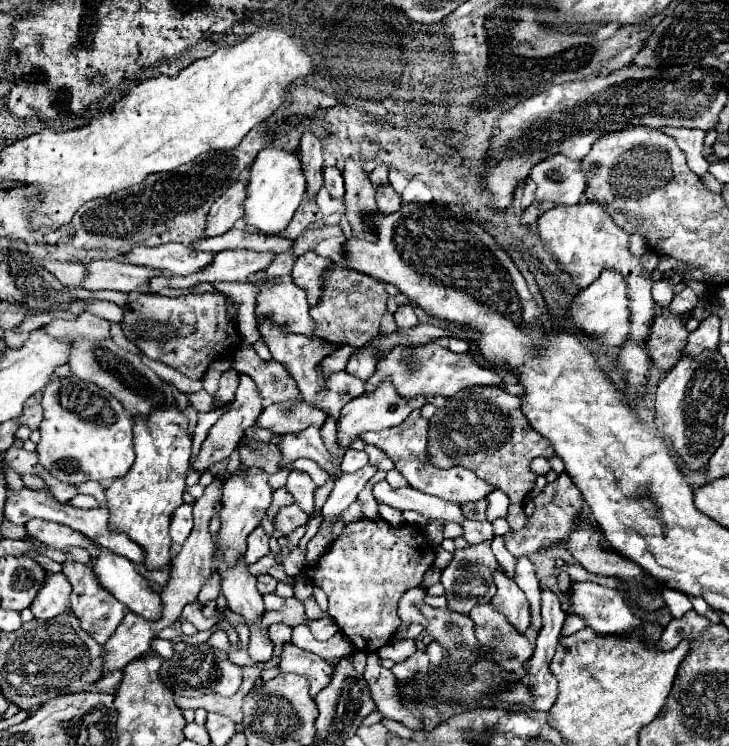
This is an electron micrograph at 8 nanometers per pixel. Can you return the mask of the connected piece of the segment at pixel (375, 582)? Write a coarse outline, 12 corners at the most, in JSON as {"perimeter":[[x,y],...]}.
{"perimeter":[[359,519],[307,577],[355,649],[401,623],[433,547],[421,529]]}

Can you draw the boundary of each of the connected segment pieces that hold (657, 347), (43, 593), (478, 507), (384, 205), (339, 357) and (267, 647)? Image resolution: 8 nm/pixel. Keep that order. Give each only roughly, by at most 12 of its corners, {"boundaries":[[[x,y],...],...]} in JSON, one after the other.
{"boundaries":[[[661,307],[645,345],[663,373],[681,357],[685,315]],[[45,573],[31,603],[37,619],[53,619],[69,605],[71,583]],[[487,499],[463,503],[467,519],[485,521]],[[393,187],[377,189],[381,213],[393,213],[401,207],[401,195]],[[353,347],[335,349],[323,359],[323,371],[331,375],[343,371]],[[251,631],[253,661],[271,659],[273,643],[267,631]]]}

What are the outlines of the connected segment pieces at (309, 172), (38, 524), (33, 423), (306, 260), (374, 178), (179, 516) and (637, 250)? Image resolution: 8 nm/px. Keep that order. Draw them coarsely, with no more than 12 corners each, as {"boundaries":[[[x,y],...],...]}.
{"boundaries":[[[305,129],[301,161],[309,195],[323,185],[321,139]],[[31,519],[29,537],[65,551],[71,545],[93,549],[79,531],[61,523]],[[41,395],[31,397],[31,407],[19,417],[29,429],[41,423]],[[299,255],[291,279],[307,293],[309,305],[321,297],[321,271],[329,259]],[[377,165],[369,173],[373,187],[389,183],[387,165]],[[183,503],[171,517],[169,535],[183,545],[193,529],[191,505]],[[633,234],[629,249],[634,255],[642,256],[648,251],[644,237]]]}

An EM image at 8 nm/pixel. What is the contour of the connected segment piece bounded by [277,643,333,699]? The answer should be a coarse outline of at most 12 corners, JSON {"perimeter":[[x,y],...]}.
{"perimeter":[[283,643],[277,667],[307,675],[313,699],[329,685],[333,669],[315,653]]}

